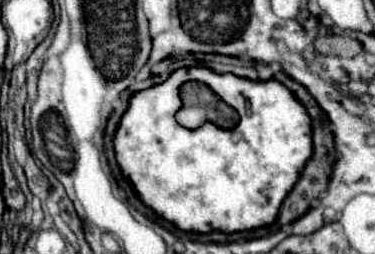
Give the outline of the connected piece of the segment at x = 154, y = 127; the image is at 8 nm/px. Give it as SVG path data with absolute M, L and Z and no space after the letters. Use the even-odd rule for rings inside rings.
M191 67L177 69L165 83L135 93L119 123L113 143L123 175L133 181L143 203L163 219L171 221L183 231L193 233L237 233L271 225L277 219L283 199L293 189L305 163L313 155L313 129L305 107L283 83L273 79L249 81L231 73L219 75L207 67ZM185 81L199 81L209 85L227 105L239 113L239 125L235 129L219 129L211 123L205 123L193 131L181 127L175 121L175 113L179 111L177 103L181 103L179 87Z

